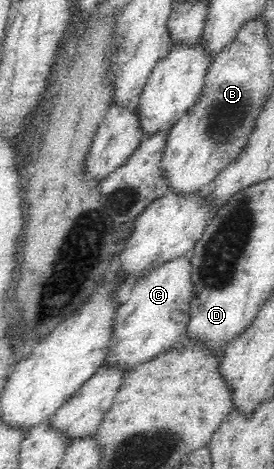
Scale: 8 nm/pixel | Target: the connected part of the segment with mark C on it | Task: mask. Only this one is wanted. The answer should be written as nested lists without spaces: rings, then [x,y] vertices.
[[[178,255],[151,266],[131,289],[126,290],[104,363],[120,363],[128,372],[134,365],[169,349],[186,332],[193,296],[192,263],[188,256]]]

